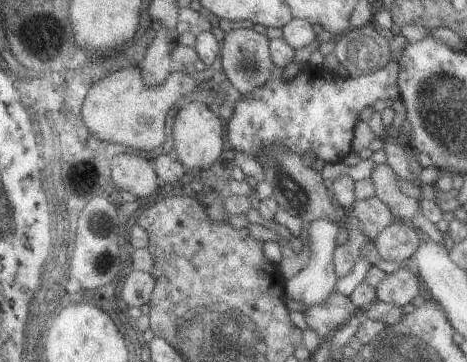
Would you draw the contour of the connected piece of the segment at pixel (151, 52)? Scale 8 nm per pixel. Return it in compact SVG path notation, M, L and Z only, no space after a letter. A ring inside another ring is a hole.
M158 25L154 29L155 37L145 49L138 65L142 81L147 86L158 85L174 71L174 63L169 56L174 35Z

